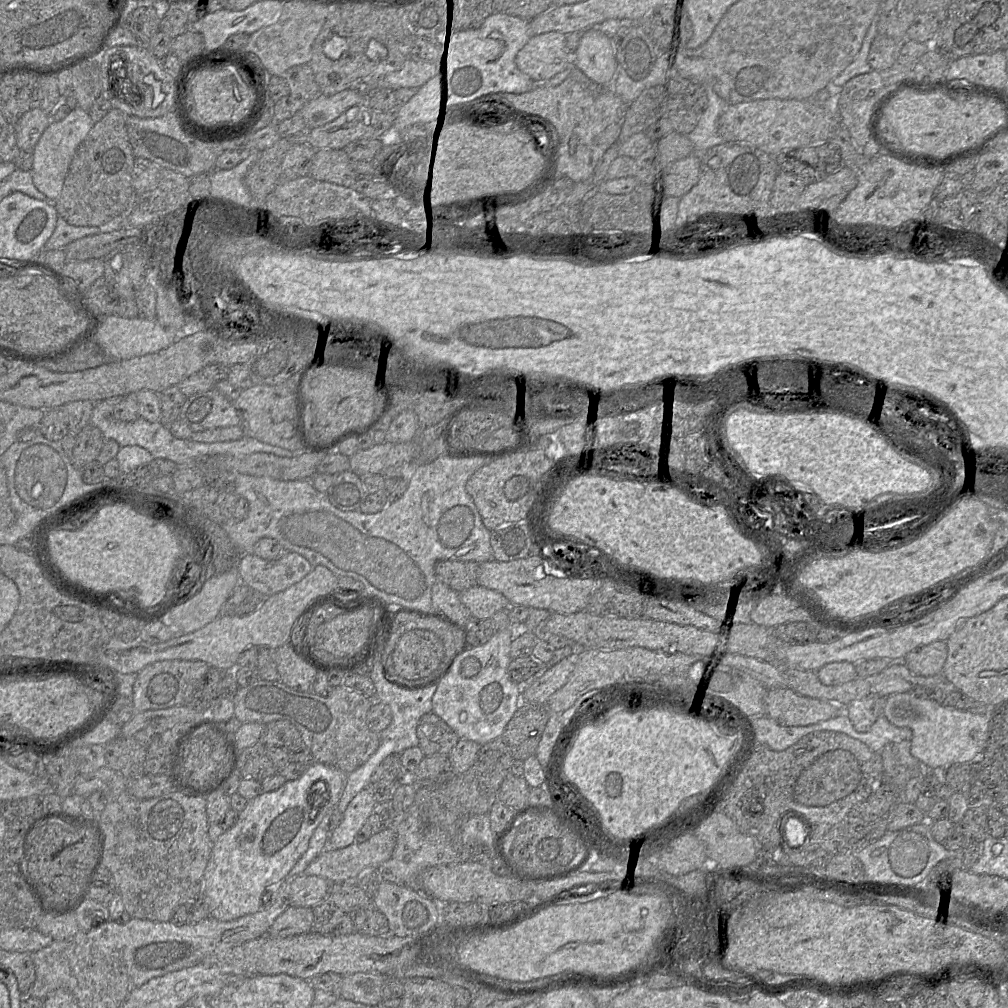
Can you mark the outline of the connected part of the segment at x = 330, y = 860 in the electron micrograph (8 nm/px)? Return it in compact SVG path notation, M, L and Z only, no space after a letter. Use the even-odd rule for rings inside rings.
M392 827L372 836L362 843L352 843L344 848L326 848L319 856L310 862L304 873L325 878L330 883L341 883L343 881L354 881L364 870L375 870L387 861L396 845L396 833Z

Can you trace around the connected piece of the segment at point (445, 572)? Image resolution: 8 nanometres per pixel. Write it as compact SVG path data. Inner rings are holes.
M443 560L435 565L438 581L444 582L456 592L463 592L477 584L477 567L479 563Z

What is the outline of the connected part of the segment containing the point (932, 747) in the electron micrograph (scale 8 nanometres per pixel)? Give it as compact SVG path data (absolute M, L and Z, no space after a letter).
M910 692L886 696L882 715L893 725L912 730L911 753L926 769L974 761L982 755L988 741L988 722L984 712L952 708Z

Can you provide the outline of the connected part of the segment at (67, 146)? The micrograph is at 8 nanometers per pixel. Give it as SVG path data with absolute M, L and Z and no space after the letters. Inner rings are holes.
M76 107L64 119L50 122L40 136L33 149L31 175L36 189L48 199L52 201L58 199L74 152L84 140L93 124L88 111Z

